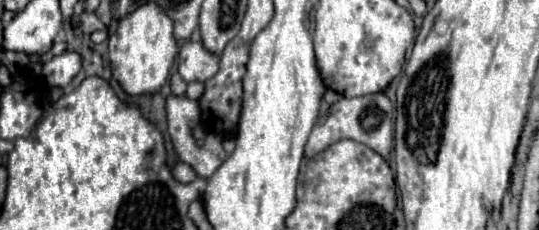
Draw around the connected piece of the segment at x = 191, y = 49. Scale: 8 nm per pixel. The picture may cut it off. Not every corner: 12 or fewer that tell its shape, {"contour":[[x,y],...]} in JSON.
{"contour":[[186,41],[178,71],[186,83],[218,73],[220,57],[200,41]]}

